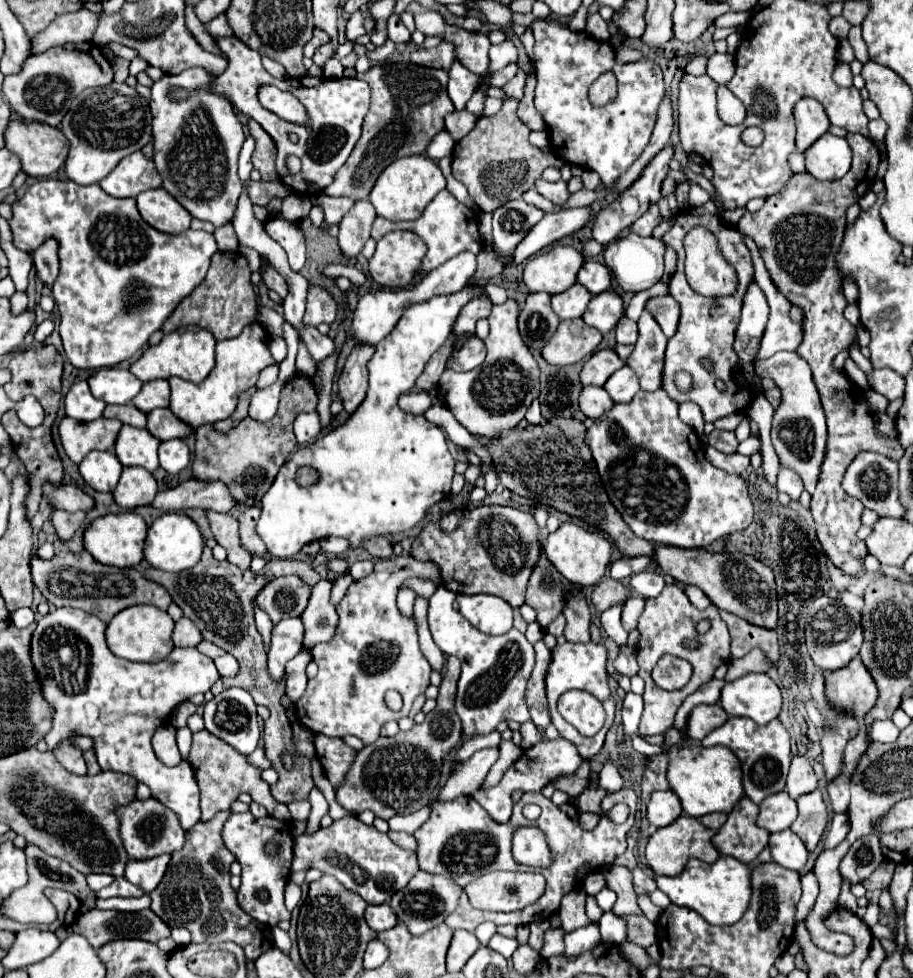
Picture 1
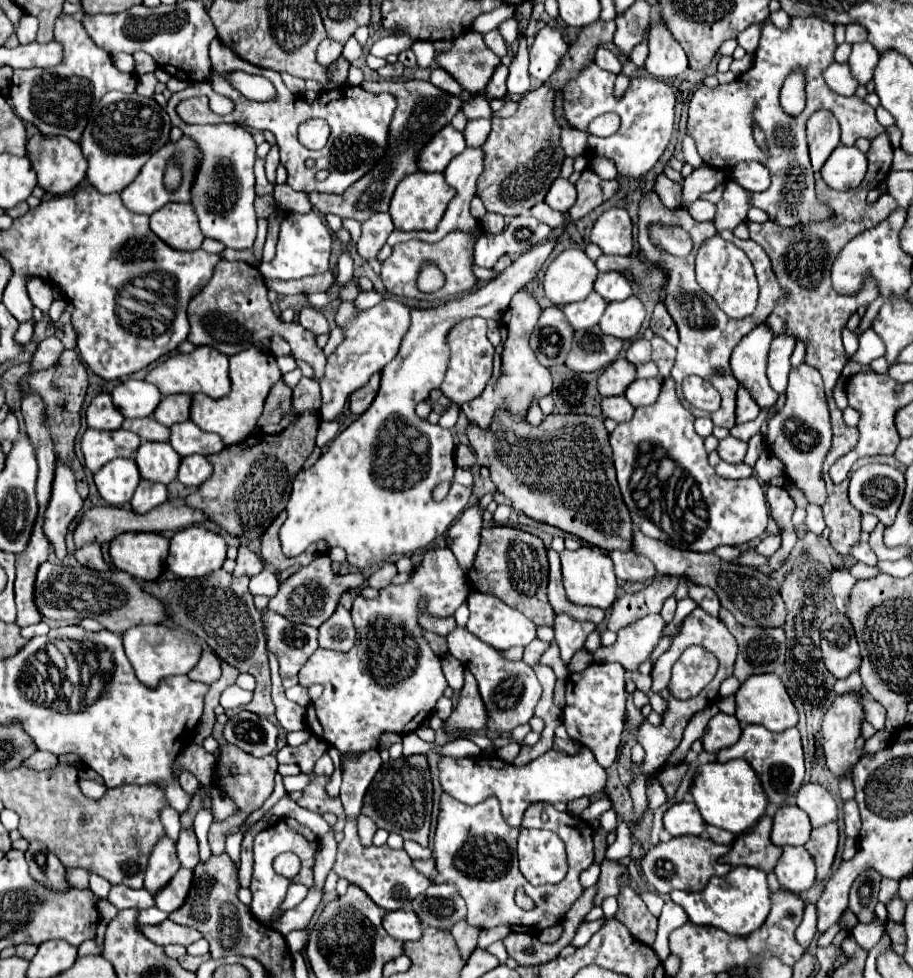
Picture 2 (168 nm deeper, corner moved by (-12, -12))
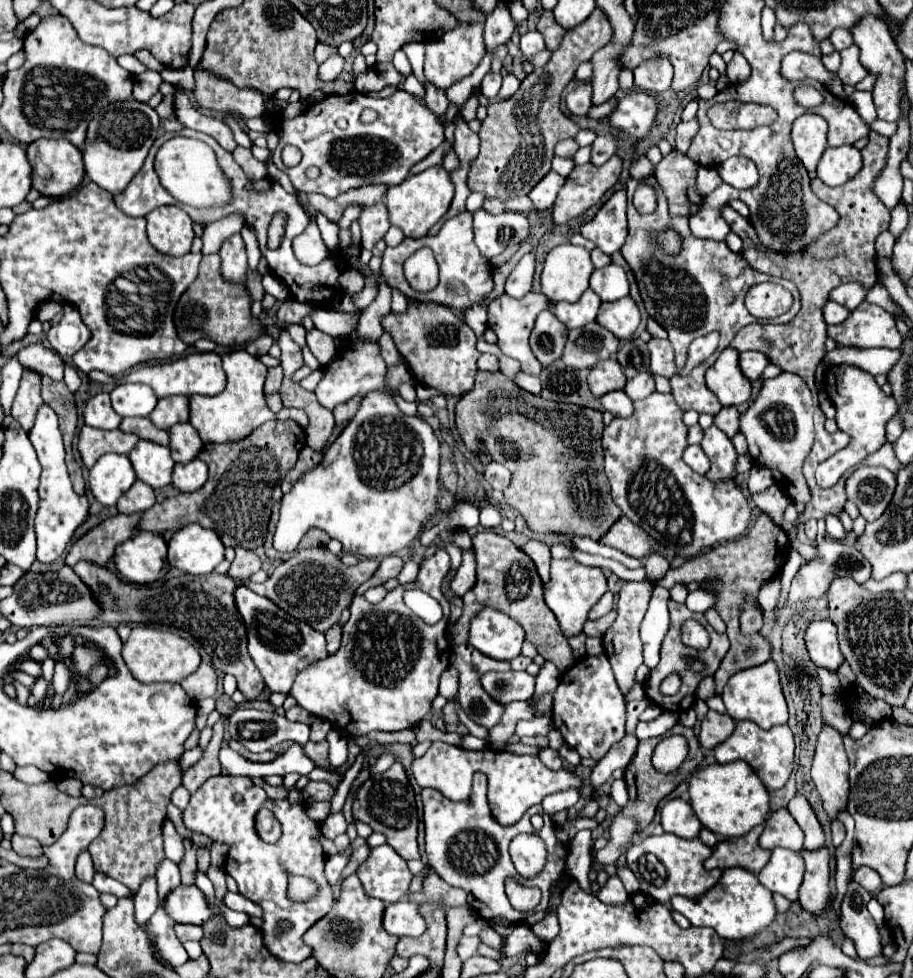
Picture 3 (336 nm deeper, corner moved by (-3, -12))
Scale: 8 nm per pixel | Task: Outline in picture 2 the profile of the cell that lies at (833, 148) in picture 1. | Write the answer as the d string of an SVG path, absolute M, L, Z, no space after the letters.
M838 146L822 166L824 182L834 190L852 190L866 174L866 154L856 146Z

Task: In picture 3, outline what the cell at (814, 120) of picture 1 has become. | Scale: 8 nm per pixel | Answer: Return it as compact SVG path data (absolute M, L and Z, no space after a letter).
M803 114L793 122L791 138L795 144L795 154L807 172L815 172L817 162L827 148L827 122L817 114Z

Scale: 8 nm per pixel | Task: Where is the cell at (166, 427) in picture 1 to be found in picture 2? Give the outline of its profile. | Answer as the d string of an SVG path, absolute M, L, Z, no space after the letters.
M192 420L174 424L170 430L172 430L170 444L182 458L190 456L190 454L210 456L210 454L216 454L216 452L220 452L224 448L218 434L202 432Z

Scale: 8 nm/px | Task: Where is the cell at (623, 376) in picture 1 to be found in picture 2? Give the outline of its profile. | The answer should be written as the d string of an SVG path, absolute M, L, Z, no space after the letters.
M638 378L628 386L624 396L630 400L630 404L634 408L648 406L648 404L656 402L660 388L662 388L662 382L658 378Z

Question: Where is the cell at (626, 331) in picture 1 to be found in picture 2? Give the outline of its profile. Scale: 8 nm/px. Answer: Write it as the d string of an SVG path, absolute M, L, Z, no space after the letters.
M642 336L636 338L636 340L630 344L630 348L626 350L626 358L628 358L628 362L632 362L634 366L650 362L650 342L648 342L646 338L642 338Z

